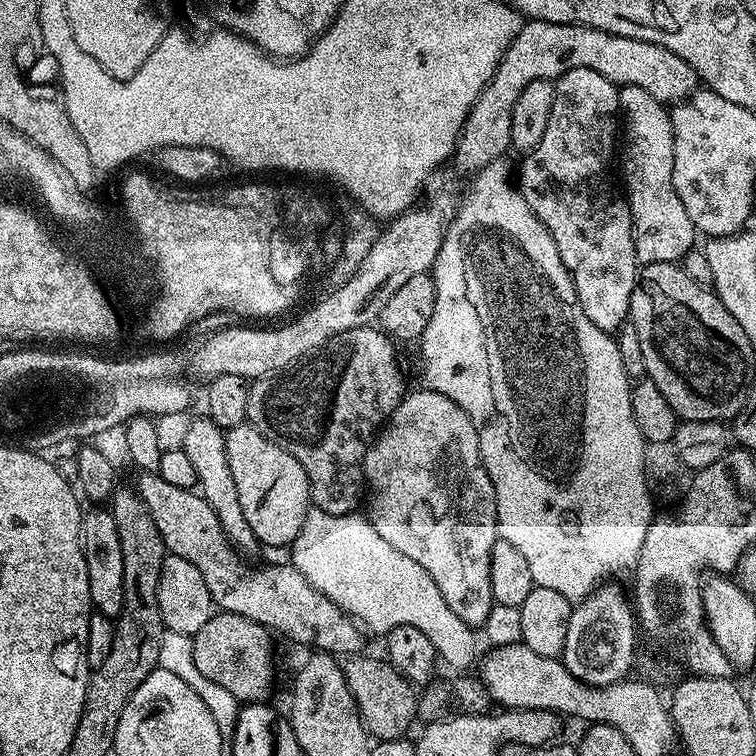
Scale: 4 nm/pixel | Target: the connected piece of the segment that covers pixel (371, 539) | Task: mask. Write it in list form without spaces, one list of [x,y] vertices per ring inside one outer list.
[[[313,507],[302,522],[302,530],[292,541],[292,565],[299,570],[312,586],[326,598],[330,598],[341,610],[347,612],[369,632],[386,634],[394,626],[414,626],[414,630],[422,630],[430,642],[434,642],[434,650],[441,661],[456,668],[460,664],[460,631],[465,627],[460,618],[446,606],[446,598],[438,591],[438,586],[430,578],[414,558],[406,558],[406,554],[398,554],[386,538],[378,535],[378,530],[369,524],[360,514],[335,516]]]

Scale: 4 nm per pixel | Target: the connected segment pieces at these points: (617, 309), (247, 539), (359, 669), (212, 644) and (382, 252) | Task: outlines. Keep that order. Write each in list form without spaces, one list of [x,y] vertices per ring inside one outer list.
[[[575,68],[562,74],[555,86],[554,110],[550,110],[546,134],[542,134],[542,142],[521,159],[524,161],[520,172],[518,168],[518,187],[526,198],[526,206],[530,206],[542,226],[550,230],[550,238],[554,238],[554,246],[558,246],[558,254],[572,275],[586,318],[590,318],[598,330],[616,334],[629,319],[630,294],[638,275],[630,206],[617,181],[616,184],[612,181],[612,155],[618,152],[620,88],[589,68]]]
[[[207,418],[196,420],[184,432],[182,447],[186,458],[190,458],[190,466],[194,466],[194,474],[198,491],[206,502],[210,502],[210,510],[218,514],[218,522],[222,522],[222,530],[233,548],[241,557],[260,556],[262,545],[259,538],[250,530],[250,522],[246,522],[246,514],[242,510],[242,502],[238,498],[238,486],[234,486],[234,474],[230,474],[230,462],[226,458],[226,432]]]
[[[367,654],[351,655],[343,661],[342,667],[346,686],[350,694],[354,694],[354,702],[358,706],[360,716],[364,719],[364,729],[369,737],[376,740],[403,740],[409,735],[412,723],[418,720],[418,692],[417,689],[402,675],[398,669],[386,658],[380,660],[376,656]]]
[[[217,611],[192,637],[194,662],[206,678],[230,690],[244,704],[258,704],[269,699],[276,684],[276,652],[272,649],[273,633],[242,614]]]
[[[448,166],[437,168],[436,173],[424,185],[422,192],[425,197],[428,195],[428,208],[413,207],[395,217],[381,231],[380,237],[370,249],[370,254],[363,259],[361,266],[358,267],[358,272],[354,274],[350,282],[329,291],[326,294],[328,296],[322,297],[313,308],[306,309],[297,320],[292,320],[289,324],[280,324],[277,328],[224,328],[221,332],[214,333],[193,354],[190,372],[193,372],[201,382],[213,380],[222,374],[238,374],[243,380],[249,382],[258,380],[261,376],[275,376],[299,364],[301,360],[311,356],[323,344],[330,342],[338,334],[342,334],[346,330],[371,325],[379,317],[382,306],[386,306],[386,302],[390,302],[390,298],[398,290],[402,290],[402,286],[406,286],[406,281],[409,278],[414,278],[414,274],[428,272],[435,262],[438,250],[444,241],[444,235],[447,234],[448,228],[452,225],[456,209],[460,207],[462,195],[462,184],[460,188],[459,178],[450,169],[451,167]]]

